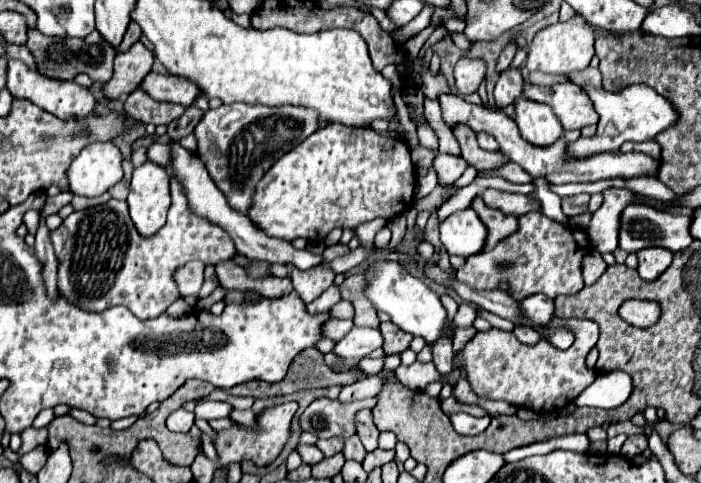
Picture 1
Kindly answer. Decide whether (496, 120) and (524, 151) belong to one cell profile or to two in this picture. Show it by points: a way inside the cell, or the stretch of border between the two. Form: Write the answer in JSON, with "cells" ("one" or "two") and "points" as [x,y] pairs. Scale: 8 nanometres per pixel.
{"cells":"one","points":[[521,147]]}

